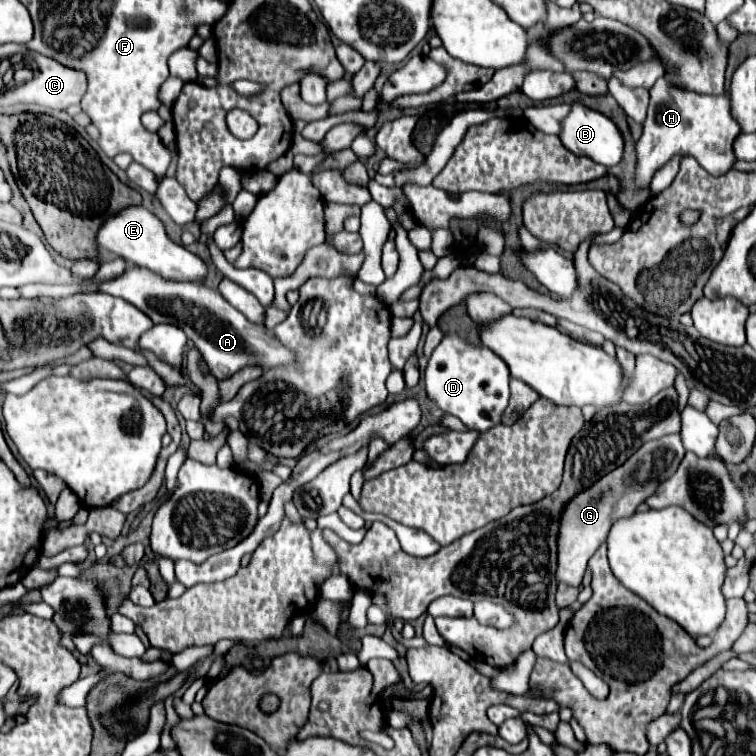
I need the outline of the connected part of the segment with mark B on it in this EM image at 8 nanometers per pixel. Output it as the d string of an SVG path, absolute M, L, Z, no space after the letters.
M576 101L570 107L568 117L564 117L564 121L560 123L562 131L560 131L560 141L564 147L568 147L574 155L582 155L582 157L590 157L596 163L602 163L606 167L614 167L622 161L622 149L624 149L624 141L622 135L618 131L618 127L614 125L612 119L608 119L606 115L602 115L600 111L594 111L590 107L586 107L584 103Z

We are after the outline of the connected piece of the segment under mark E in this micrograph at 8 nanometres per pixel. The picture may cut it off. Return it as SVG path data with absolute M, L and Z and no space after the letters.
M134 205L128 209L122 209L120 213L116 213L116 217L110 217L108 221L104 221L104 227L98 229L96 233L96 243L126 259L132 265L138 267L146 267L152 273L162 275L164 279L172 279L172 281L202 281L206 275L206 265L200 257L196 257L194 253L186 251L184 247L176 245L166 233L164 233L164 225L162 221L152 215L150 211L146 211L142 205Z

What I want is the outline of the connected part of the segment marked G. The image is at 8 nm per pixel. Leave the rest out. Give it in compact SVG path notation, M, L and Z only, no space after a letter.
M668 435L656 441L648 441L624 465L604 475L600 481L596 481L596 485L590 485L588 489L576 493L576 497L572 497L568 505L564 505L564 513L560 513L562 521L560 539L556 539L558 543L556 579L560 583L580 587L588 559L606 541L612 523L620 517L630 517L638 509L638 505L658 489L658 483L666 481L678 469L682 457L684 447L680 443L680 435Z

